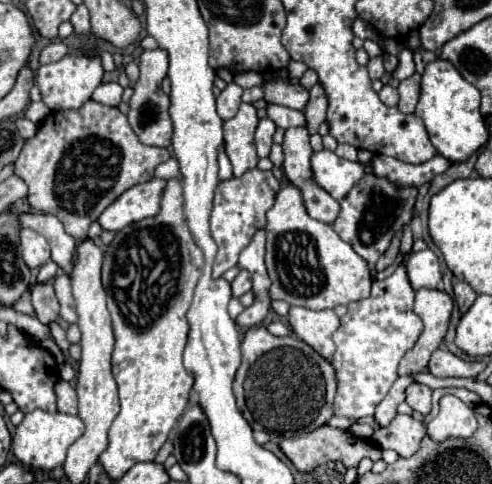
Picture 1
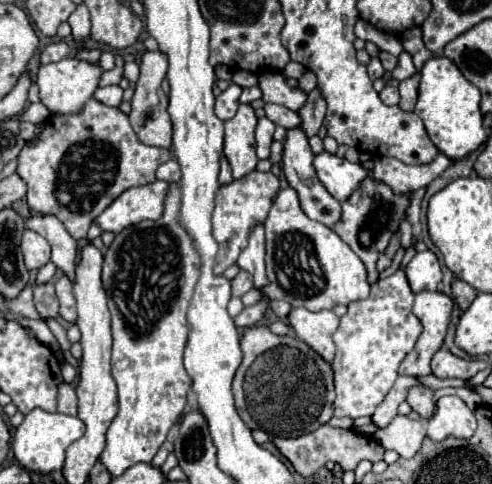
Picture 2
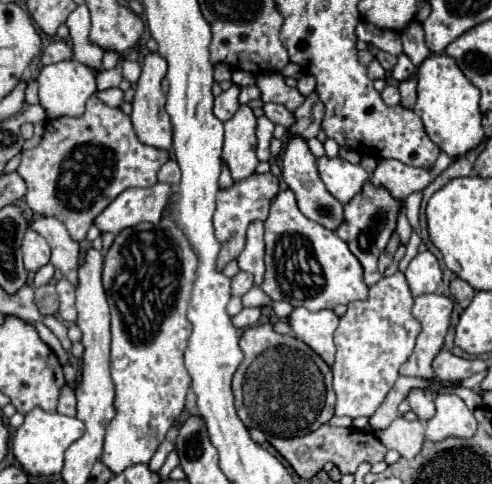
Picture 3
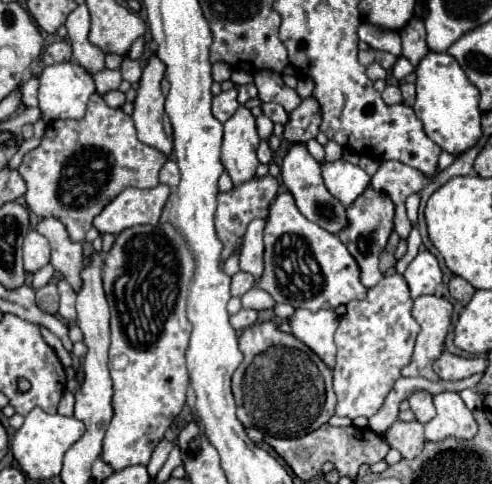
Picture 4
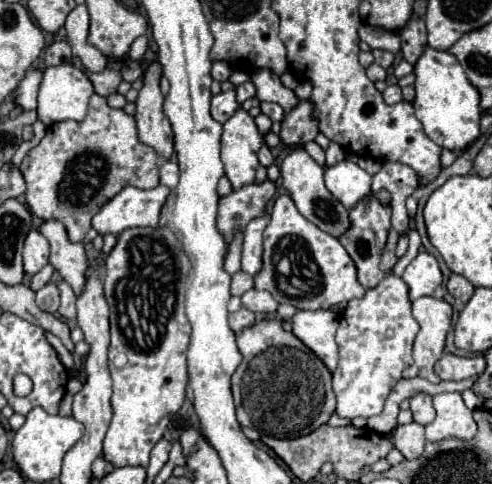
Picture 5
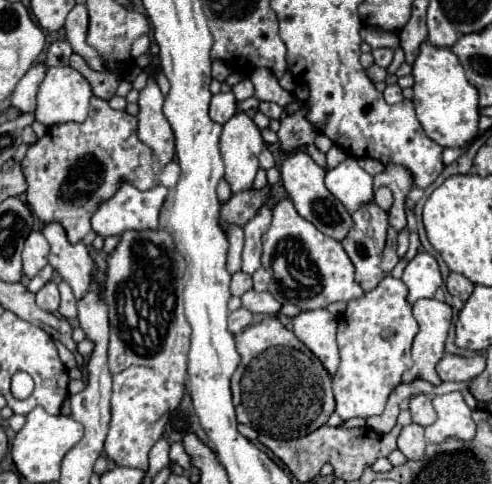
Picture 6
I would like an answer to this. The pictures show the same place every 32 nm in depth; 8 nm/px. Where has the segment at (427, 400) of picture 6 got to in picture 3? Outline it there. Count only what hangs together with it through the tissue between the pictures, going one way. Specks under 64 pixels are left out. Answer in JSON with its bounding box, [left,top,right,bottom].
[408,388,434,420]

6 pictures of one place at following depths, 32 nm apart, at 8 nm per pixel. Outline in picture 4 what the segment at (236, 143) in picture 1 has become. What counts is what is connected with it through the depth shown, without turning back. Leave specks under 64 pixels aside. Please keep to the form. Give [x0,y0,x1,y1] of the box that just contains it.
[222,106,260,186]

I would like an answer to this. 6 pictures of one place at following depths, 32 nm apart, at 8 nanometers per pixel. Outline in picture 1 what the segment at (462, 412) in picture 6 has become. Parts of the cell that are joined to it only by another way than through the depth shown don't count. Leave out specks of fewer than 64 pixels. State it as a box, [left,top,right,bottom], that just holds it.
[428,394,476,442]

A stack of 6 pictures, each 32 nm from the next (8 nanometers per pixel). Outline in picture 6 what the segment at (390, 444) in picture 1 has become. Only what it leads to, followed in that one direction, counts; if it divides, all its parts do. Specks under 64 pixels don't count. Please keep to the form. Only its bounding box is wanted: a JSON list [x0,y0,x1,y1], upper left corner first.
[398,424,426,460]

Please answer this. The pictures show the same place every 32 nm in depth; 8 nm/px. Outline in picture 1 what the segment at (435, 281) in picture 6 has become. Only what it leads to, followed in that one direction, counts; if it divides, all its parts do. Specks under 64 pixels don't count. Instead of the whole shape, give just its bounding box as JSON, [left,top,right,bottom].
[406,248,442,290]

